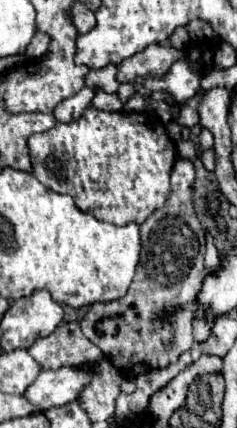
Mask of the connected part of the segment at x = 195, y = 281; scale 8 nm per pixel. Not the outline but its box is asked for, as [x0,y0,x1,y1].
[80,160,206,378]

